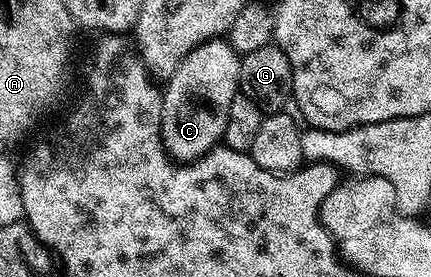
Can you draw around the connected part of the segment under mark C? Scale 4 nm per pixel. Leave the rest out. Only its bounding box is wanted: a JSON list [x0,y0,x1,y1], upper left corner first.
[161,40,241,163]

